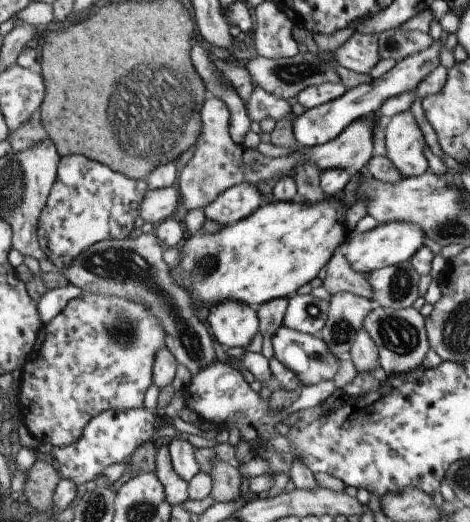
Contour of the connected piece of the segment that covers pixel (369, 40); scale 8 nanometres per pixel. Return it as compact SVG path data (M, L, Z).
M354 31L352 35L333 51L336 62L360 74L363 79L368 78L368 72L379 60L377 34L364 34Z

